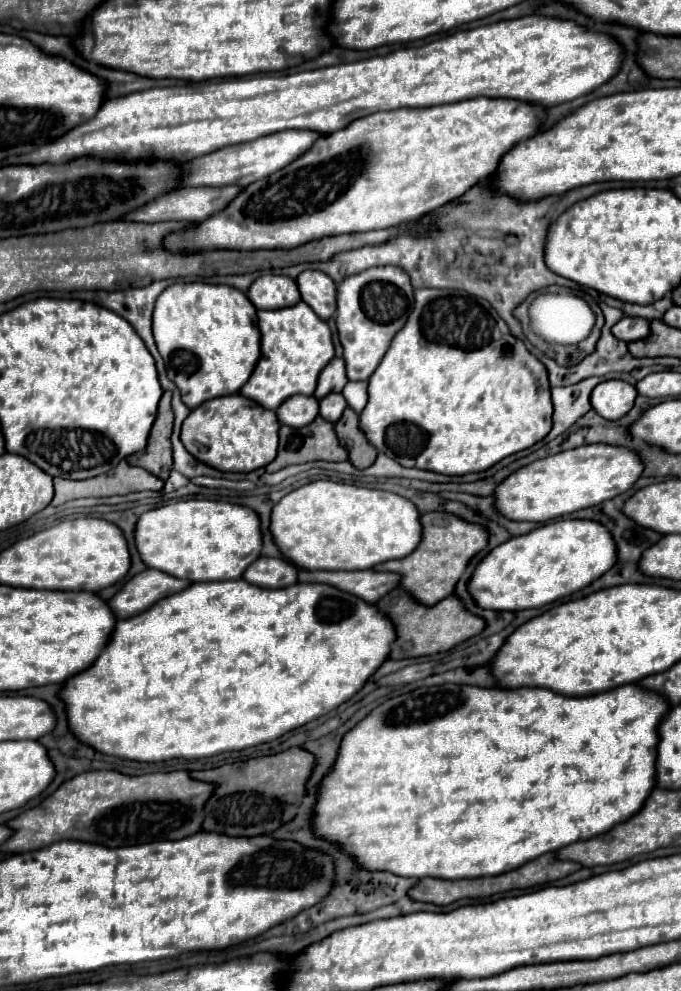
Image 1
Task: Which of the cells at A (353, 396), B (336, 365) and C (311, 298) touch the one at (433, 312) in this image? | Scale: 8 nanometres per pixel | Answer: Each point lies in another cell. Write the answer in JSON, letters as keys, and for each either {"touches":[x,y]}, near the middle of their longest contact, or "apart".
{"A":{"touches":[367,398]},"B":"apart","C":"apart"}

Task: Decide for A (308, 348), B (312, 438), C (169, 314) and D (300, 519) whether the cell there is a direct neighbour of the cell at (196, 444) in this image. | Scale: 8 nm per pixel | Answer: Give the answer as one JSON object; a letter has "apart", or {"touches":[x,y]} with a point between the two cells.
{"A":{"touches":[256,402]},"B":{"touches":[277,448]},"C":{"touches":[214,398]},"D":"apart"}

